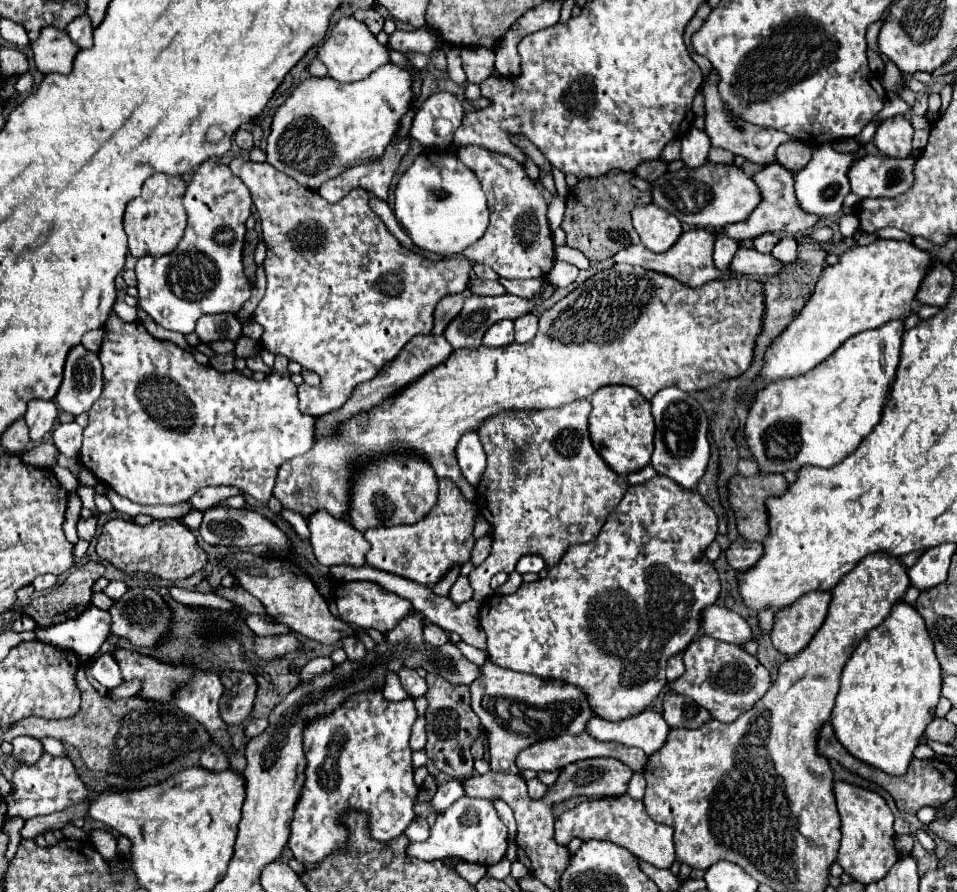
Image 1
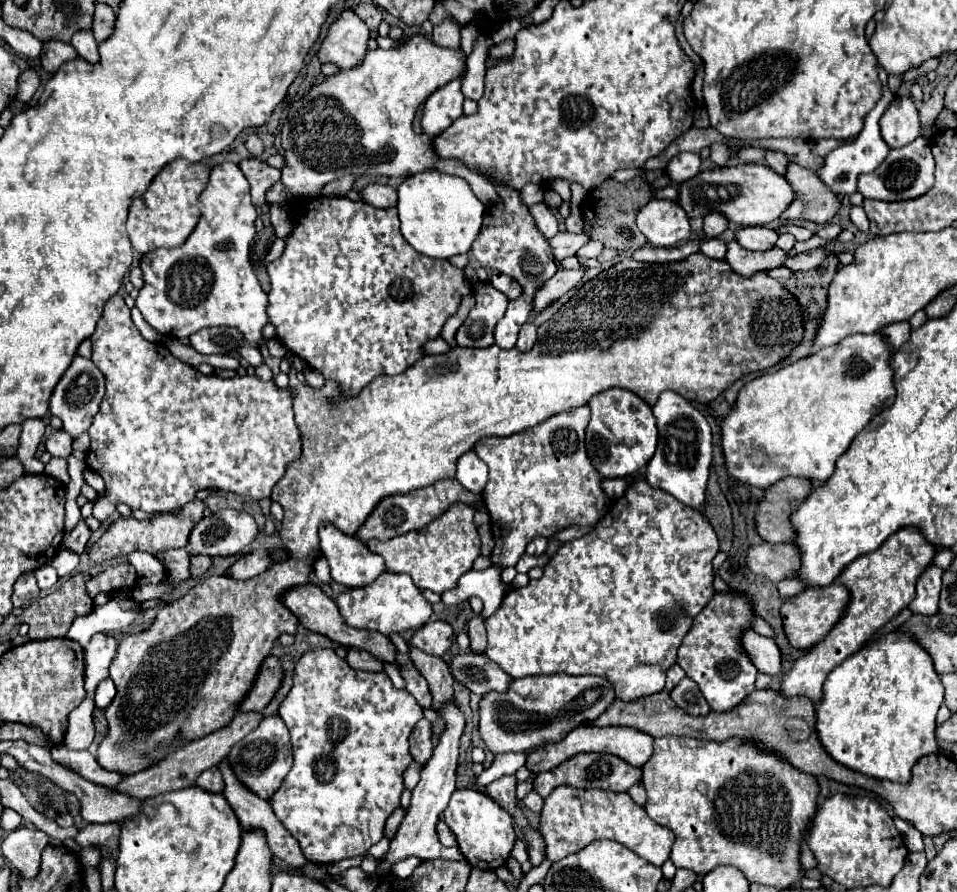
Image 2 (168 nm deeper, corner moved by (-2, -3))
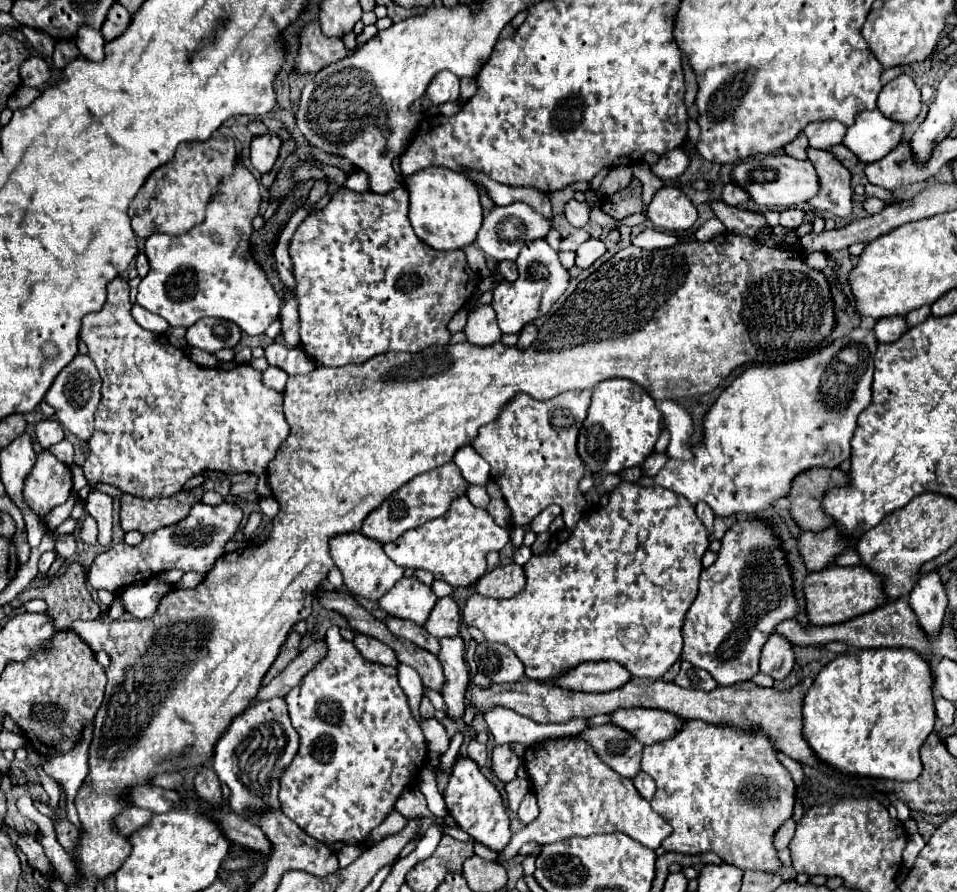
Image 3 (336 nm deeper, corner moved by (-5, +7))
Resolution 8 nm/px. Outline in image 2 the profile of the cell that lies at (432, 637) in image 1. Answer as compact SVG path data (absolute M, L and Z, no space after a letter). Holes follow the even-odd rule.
M428 622L422 626L410 640L410 646L430 654L430 656L442 656L454 642L452 626L446 622Z

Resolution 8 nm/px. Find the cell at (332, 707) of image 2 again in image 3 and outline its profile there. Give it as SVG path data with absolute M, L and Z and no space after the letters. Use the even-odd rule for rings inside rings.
M337 626L327 630L325 642L329 648L327 656L285 696L293 728L301 736L301 746L281 776L279 802L281 812L315 840L327 846L361 844L393 810L401 792L415 780L417 762L425 766L427 744L397 682L397 668L365 660L349 640L341 638Z

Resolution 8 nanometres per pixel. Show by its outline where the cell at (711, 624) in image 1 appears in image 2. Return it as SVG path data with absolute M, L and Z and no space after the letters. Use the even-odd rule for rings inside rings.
M748 628L748 630L742 632L740 644L742 644L742 648L746 648L748 658L754 662L754 666L760 672L766 672L770 676L780 672L780 662L782 662L780 650L778 650L778 646L774 644L772 638L760 636L752 628Z

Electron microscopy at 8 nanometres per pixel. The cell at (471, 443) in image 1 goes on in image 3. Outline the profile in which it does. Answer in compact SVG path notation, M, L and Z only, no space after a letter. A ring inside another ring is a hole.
M473 446L459 448L453 462L459 466L461 476L469 484L487 484L487 480L489 480L489 464L473 450Z

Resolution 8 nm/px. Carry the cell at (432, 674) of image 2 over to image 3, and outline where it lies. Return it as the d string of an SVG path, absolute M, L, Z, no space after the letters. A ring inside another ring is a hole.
M387 618L387 620L389 620L387 628L395 636L405 638L405 640L409 640L409 642L413 642L413 644L417 644L417 646L433 652L433 654L439 654L439 642L437 642L437 638L429 636L429 632L425 632L423 626L417 626L413 622L409 622L409 620L403 620L403 618Z

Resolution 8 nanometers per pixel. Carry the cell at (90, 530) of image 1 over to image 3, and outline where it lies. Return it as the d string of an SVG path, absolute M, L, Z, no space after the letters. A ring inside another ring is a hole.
M65 534L65 536L57 538L57 542L55 542L55 552L63 560L71 558L75 554L75 548L77 548L77 540L71 534Z

